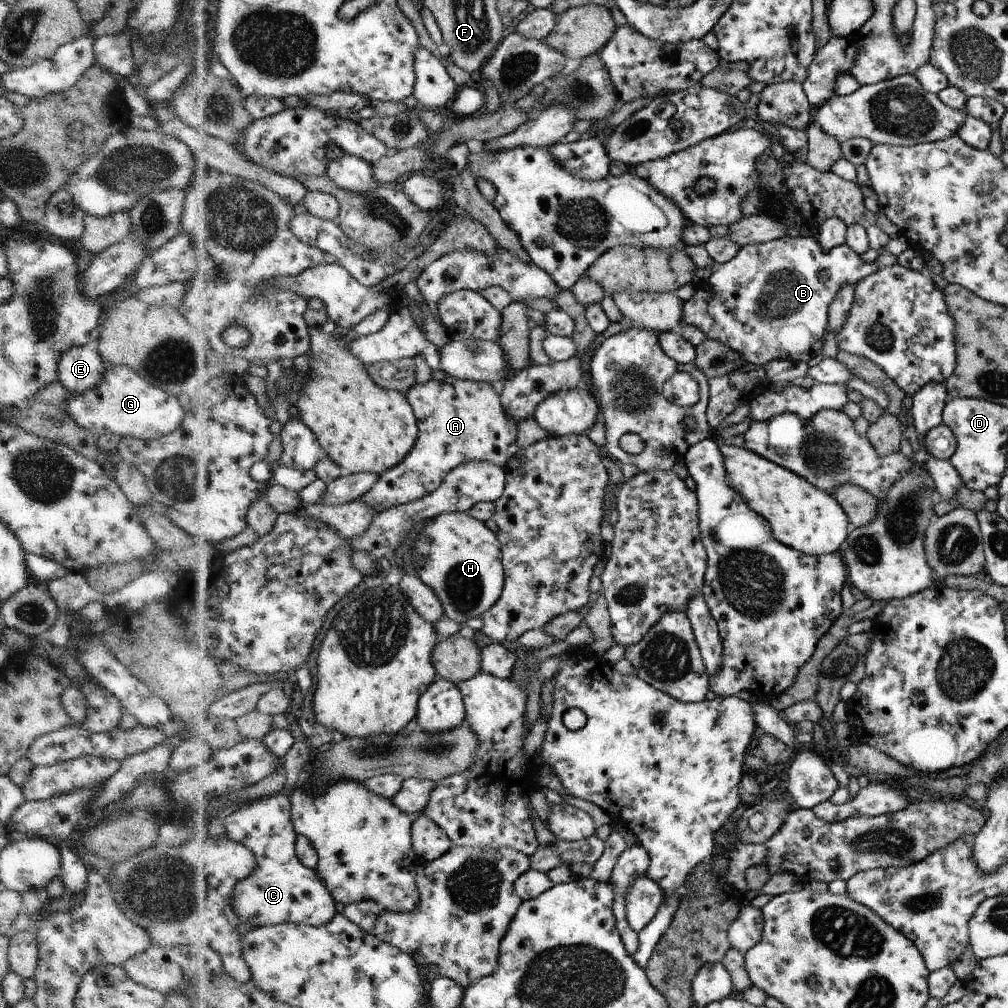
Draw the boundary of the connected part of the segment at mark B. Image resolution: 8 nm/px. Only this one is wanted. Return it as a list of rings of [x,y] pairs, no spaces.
[[[800,234],[795,237],[786,235],[785,237],[780,237],[765,243],[750,243],[741,247],[733,259],[721,263],[720,268],[712,273],[707,281],[702,281],[696,286],[693,297],[687,301],[683,301],[683,320],[681,325],[692,325],[693,327],[699,328],[708,339],[721,342],[728,348],[738,351],[747,367],[764,366],[767,362],[776,359],[791,360],[794,362],[804,361],[807,363],[812,356],[821,353],[821,348],[823,347],[827,332],[830,328],[829,306],[832,304],[832,301],[835,300],[836,293],[839,293],[839,290],[844,285],[855,285],[858,281],[862,281],[863,278],[874,274],[878,269],[879,265],[876,261],[862,261],[860,255],[856,254],[848,245],[844,244],[828,250],[818,242],[815,236],[805,237]]]

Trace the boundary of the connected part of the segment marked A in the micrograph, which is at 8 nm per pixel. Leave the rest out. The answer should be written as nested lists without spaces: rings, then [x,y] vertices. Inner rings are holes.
[[[446,375],[445,380],[432,378],[427,383],[416,383],[407,393],[419,420],[420,436],[415,449],[401,465],[382,474],[381,481],[362,499],[373,507],[385,510],[399,507],[436,492],[443,485],[447,474],[465,461],[488,461],[506,468],[506,464],[518,452],[515,444],[517,425],[507,417],[502,398],[484,381],[465,381]]]

